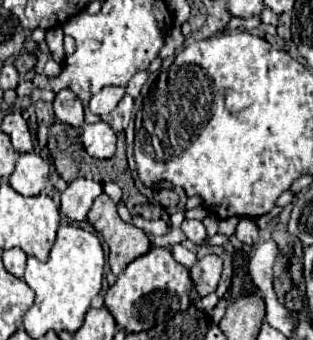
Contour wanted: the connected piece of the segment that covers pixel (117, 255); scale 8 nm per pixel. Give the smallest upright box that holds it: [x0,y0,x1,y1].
[87,193,151,275]

